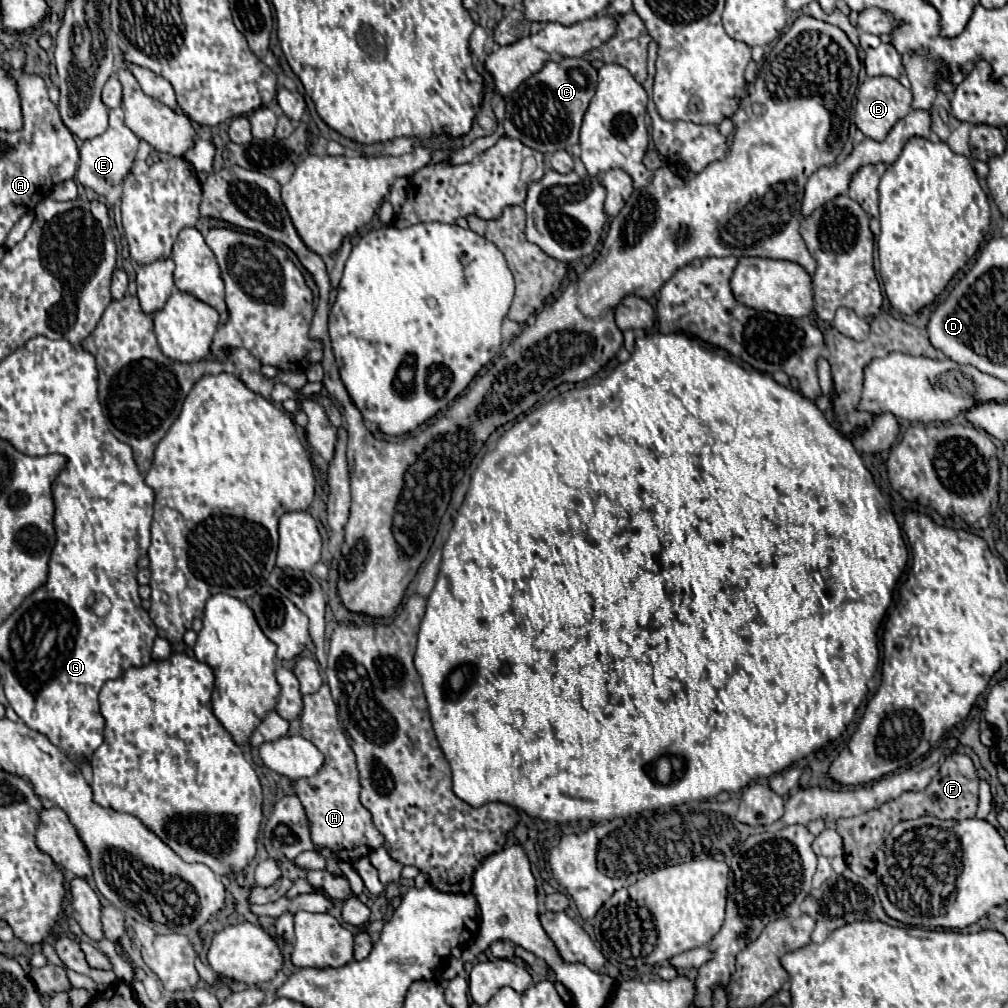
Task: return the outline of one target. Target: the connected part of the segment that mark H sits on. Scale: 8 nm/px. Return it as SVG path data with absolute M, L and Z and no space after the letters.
M326 682L314 694L302 696L300 734L312 744L316 744L316 748L324 754L324 764L314 776L292 780L292 788L306 810L312 844L318 850L320 848L332 850L332 856L340 862L354 864L358 858L380 848L384 844L384 836L376 830L376 826L372 824L370 812L358 800L360 780L358 780L354 752L348 744L348 738L338 728L336 714L338 710Z

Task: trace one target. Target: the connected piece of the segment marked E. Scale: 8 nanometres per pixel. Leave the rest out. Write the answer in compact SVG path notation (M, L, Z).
M114 108L108 112L110 124L108 130L102 136L96 136L92 140L86 140L80 148L80 166L76 172L76 180L84 186L84 188L92 188L96 194L108 194L112 186L120 184L134 162L136 150L138 150L138 138L132 134L132 130L124 124L124 112L122 108Z

